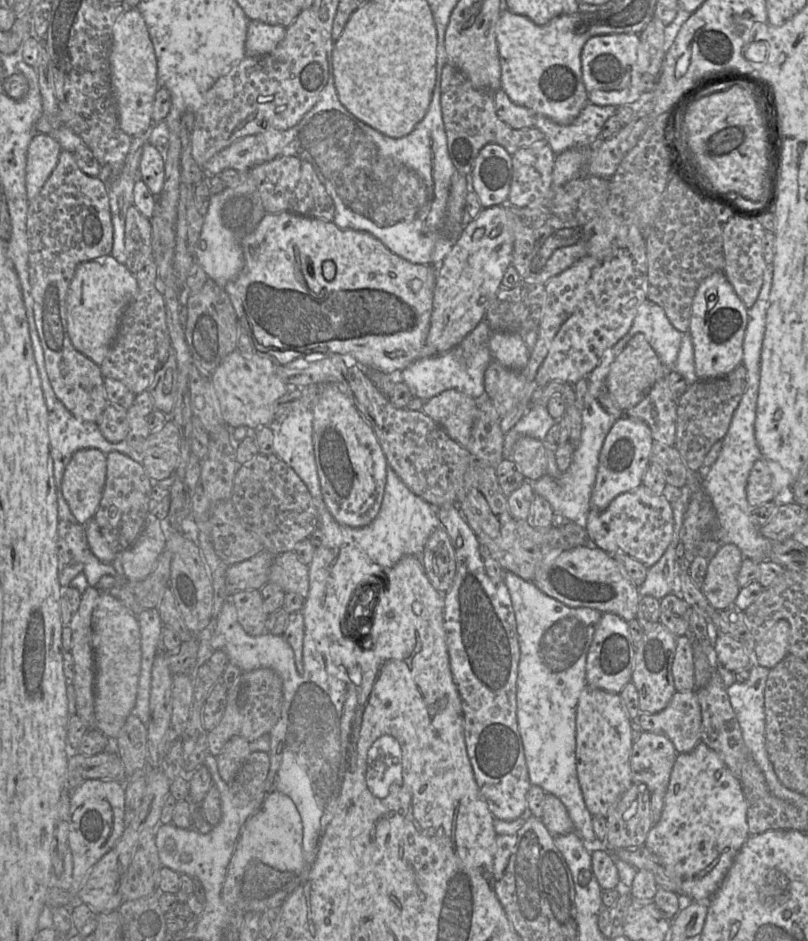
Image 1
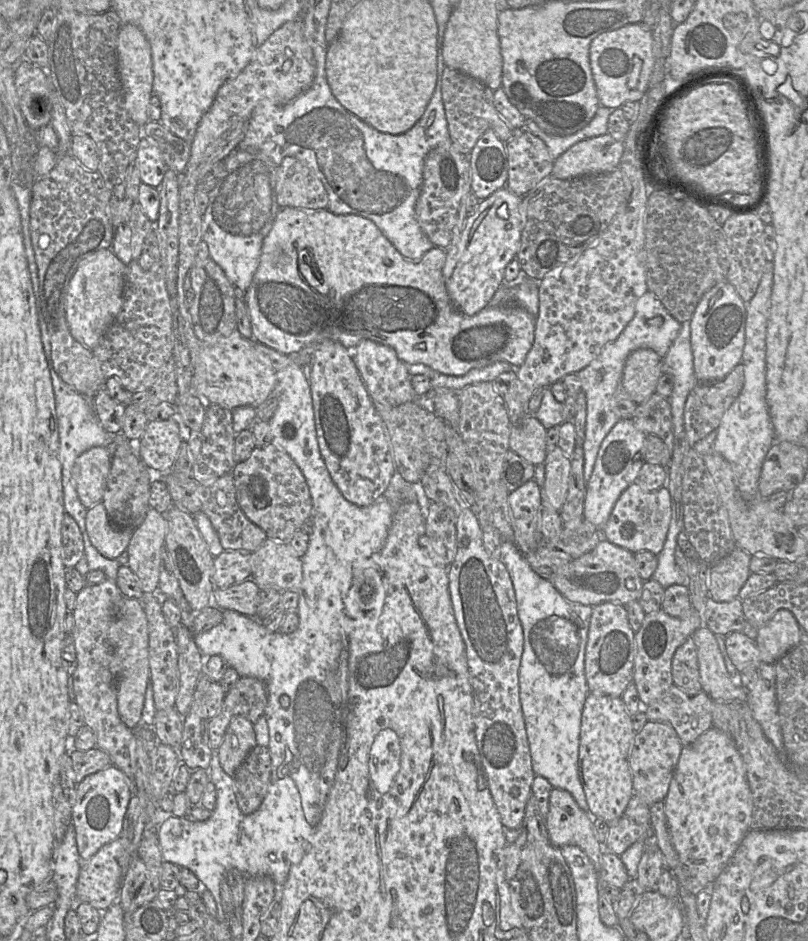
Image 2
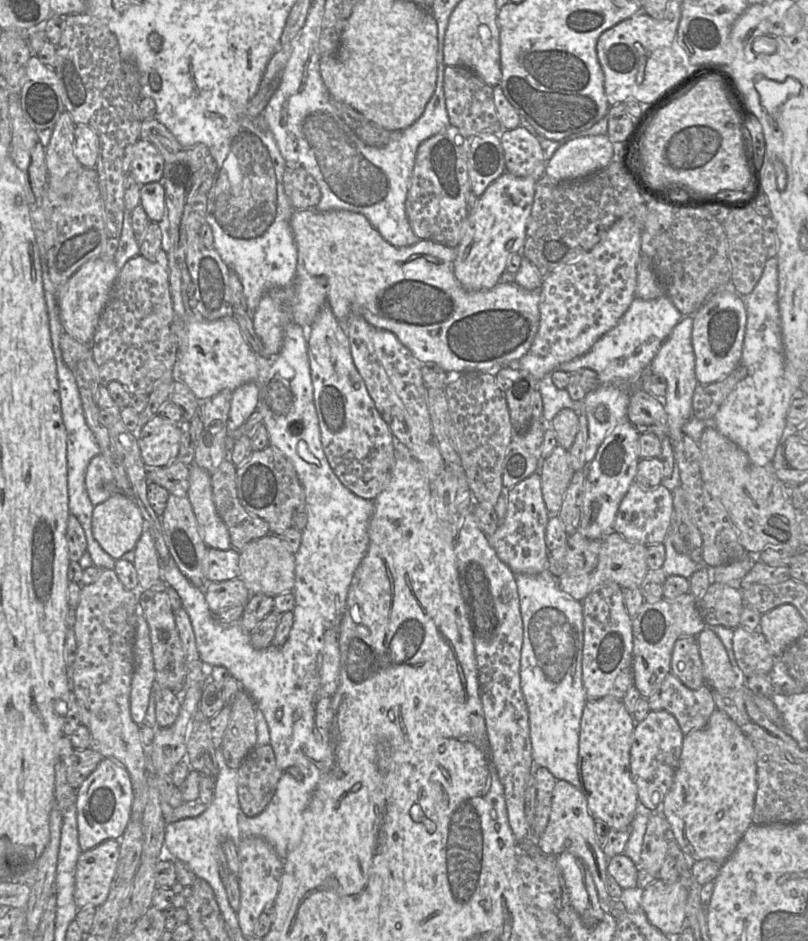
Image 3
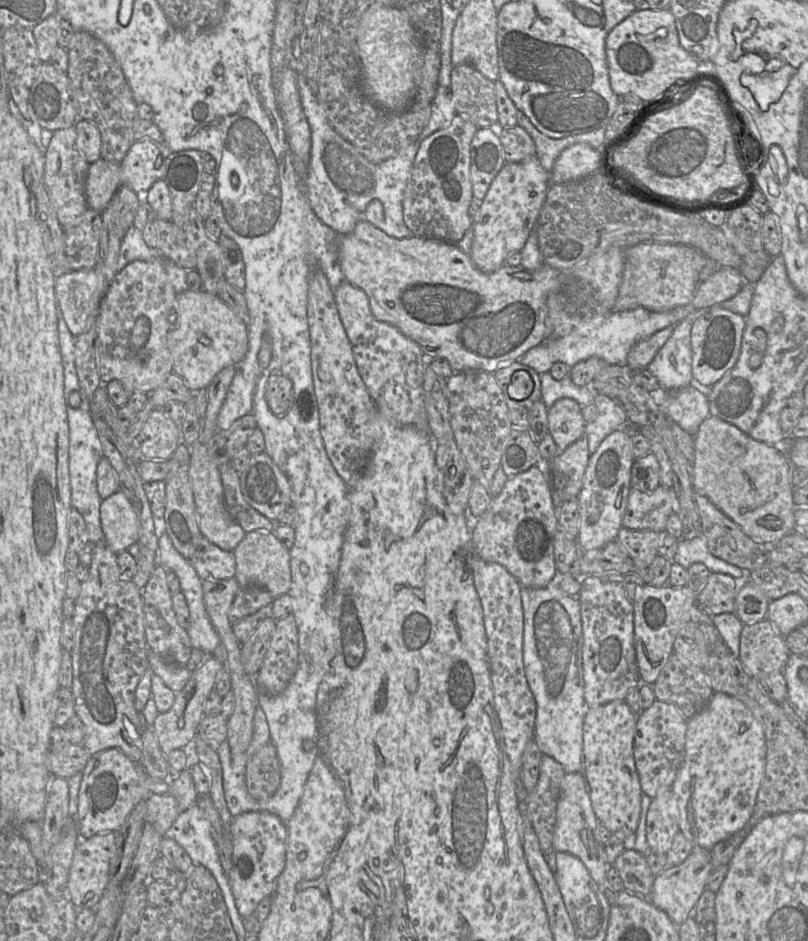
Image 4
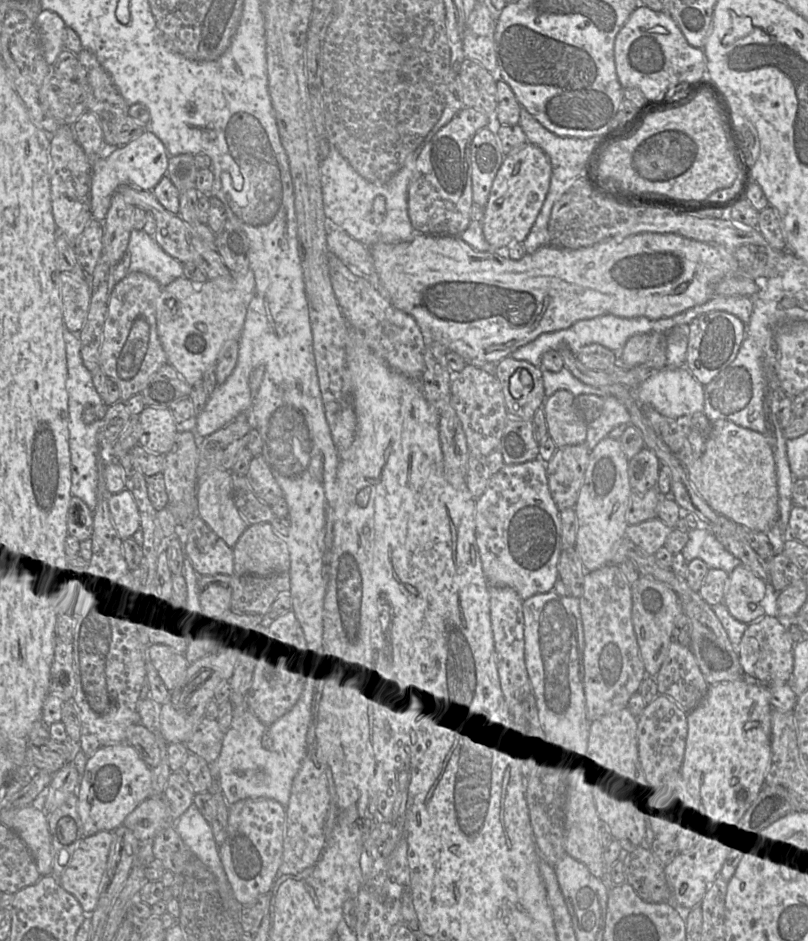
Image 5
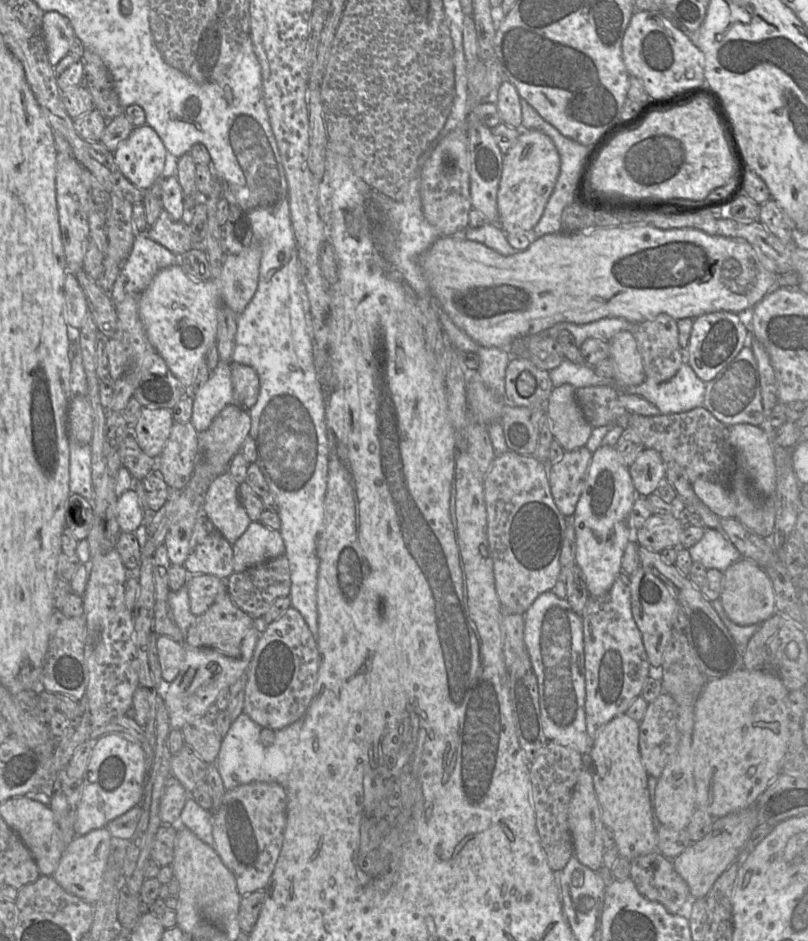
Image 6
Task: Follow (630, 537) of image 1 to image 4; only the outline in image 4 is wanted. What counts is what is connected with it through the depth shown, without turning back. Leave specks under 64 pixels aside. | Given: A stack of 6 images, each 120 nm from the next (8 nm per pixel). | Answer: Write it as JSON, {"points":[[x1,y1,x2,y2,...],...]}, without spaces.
{"points":[[659,485,652,492,642,492,631,487,622,527,666,533,667,520,675,512,678,503,672,488]]}

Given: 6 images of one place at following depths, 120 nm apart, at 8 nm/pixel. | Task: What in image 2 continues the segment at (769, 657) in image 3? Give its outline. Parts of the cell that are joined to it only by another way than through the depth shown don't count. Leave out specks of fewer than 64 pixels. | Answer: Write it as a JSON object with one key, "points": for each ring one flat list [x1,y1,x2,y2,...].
{"points":[[732,632,725,638,728,656,739,672,758,669,762,664,756,641,743,632]]}

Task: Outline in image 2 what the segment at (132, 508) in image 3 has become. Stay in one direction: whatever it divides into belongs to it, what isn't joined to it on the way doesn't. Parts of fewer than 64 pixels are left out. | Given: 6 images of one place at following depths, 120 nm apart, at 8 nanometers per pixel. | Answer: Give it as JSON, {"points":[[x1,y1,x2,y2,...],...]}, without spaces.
{"points":[[102,503,87,510,86,530,93,547,108,559,117,559,128,547,133,531,115,527]]}

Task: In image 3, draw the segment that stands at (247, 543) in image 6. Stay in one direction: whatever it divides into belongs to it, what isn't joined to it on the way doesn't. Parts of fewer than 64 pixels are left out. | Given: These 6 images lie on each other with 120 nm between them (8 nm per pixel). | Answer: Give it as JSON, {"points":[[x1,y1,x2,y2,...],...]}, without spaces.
{"points":[[269,534,249,542,239,551,240,579,251,594,276,597,284,592,293,592,295,584,295,558,281,536]]}

